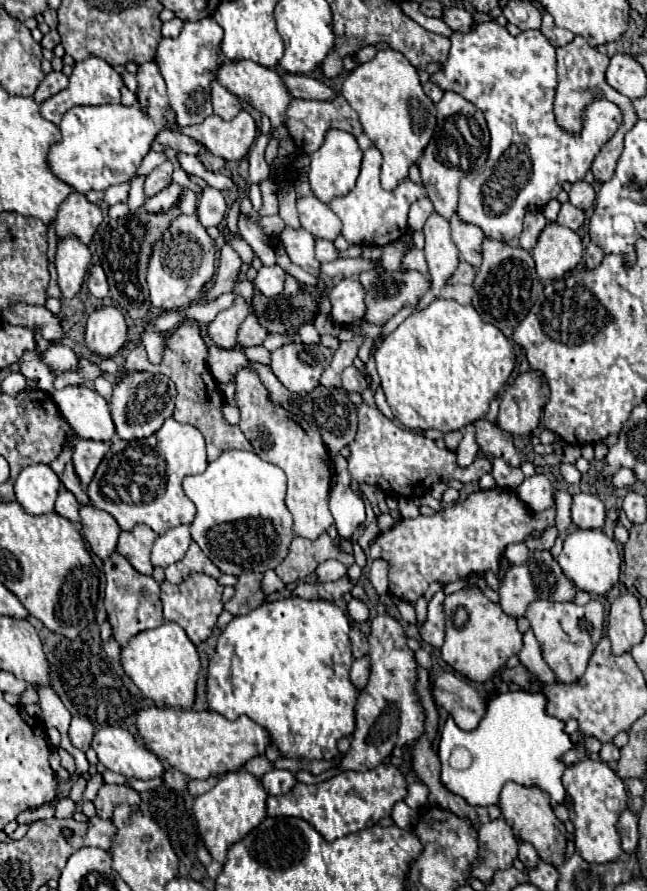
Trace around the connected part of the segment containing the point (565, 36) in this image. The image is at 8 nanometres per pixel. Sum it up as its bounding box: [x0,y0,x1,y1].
[539,13,575,47]

